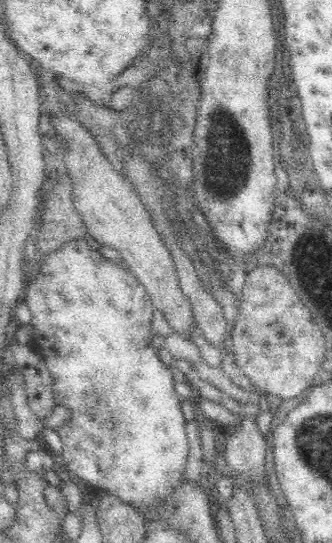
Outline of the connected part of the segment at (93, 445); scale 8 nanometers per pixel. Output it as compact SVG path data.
M68 239L56 251L50 251L50 253L38 257L37 264L33 266L25 280L22 301L28 306L31 315L29 323L31 338L28 345L32 347L33 352L36 352L42 358L48 372L50 372L54 407L64 406L70 411L68 425L57 431L63 445L57 459L62 462L71 477L82 487L91 489L97 494L115 495L122 502L140 507L142 511L152 512L154 510L156 512L159 509L157 506L163 501L163 497L170 495L182 479L182 471L185 469L189 453L189 441L187 440L187 427L185 426L187 421L184 419L181 408L183 398L175 391L175 379L171 369L162 362L158 349L151 344L151 339L154 336L152 335L152 321L156 311L152 298L125 263L112 263L104 258L90 239Z

